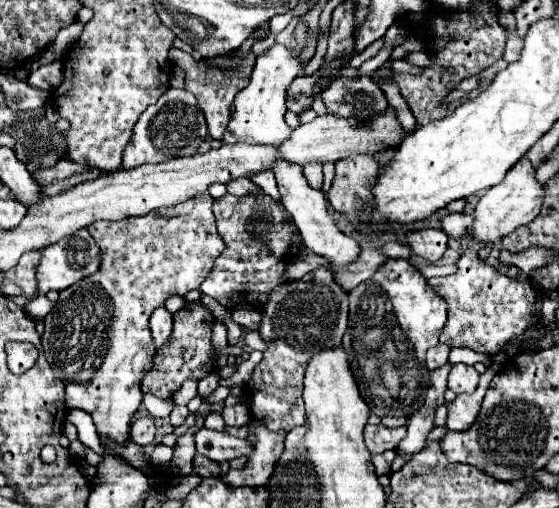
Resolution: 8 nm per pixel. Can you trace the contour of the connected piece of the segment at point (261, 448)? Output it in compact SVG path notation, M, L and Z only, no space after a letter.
M262 420L250 422L250 434L258 436L258 442L254 444L254 452L248 458L248 464L240 470L228 470L228 474L222 476L228 486L264 486L268 484L268 478L274 472L274 466L278 458L284 452L284 438L286 432L270 432Z

